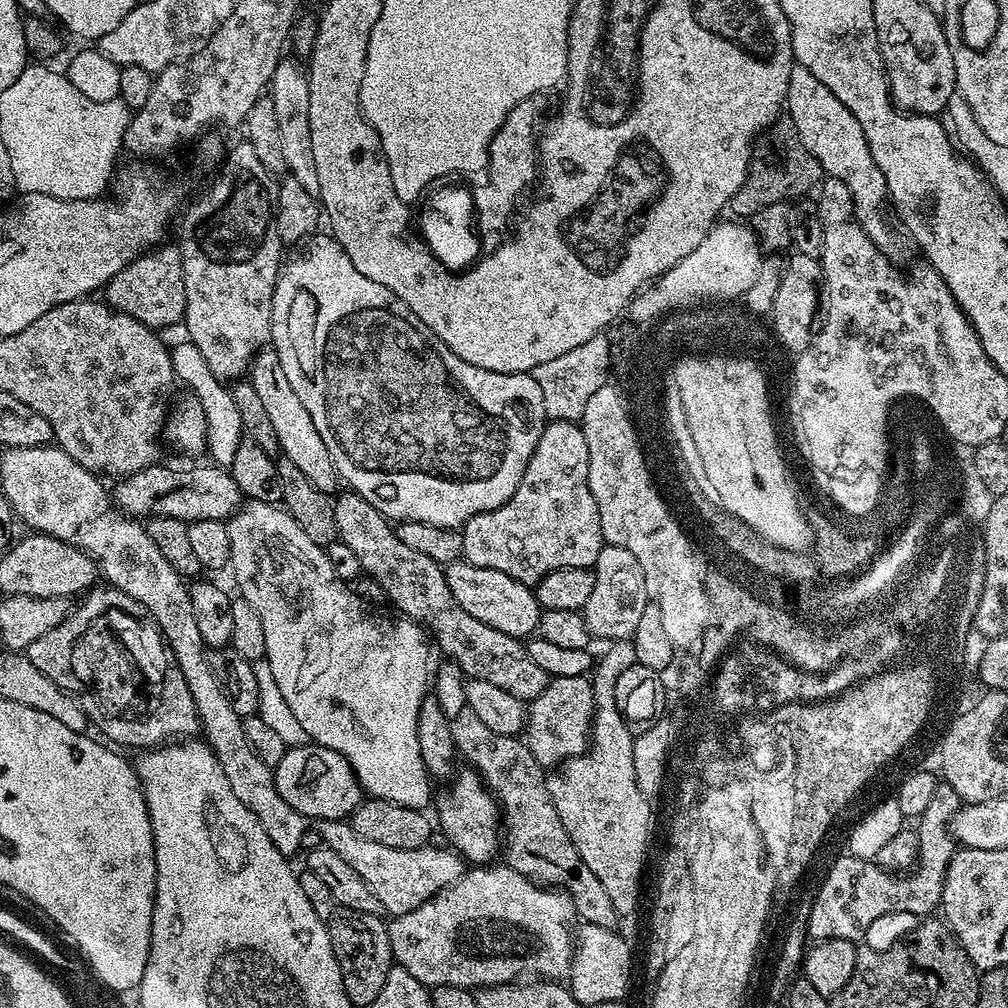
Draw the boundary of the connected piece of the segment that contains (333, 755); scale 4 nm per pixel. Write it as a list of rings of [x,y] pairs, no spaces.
[[[309,742],[289,747],[282,762],[274,765],[274,775],[278,794],[282,794],[286,806],[313,821],[351,817],[362,799],[362,789],[350,762],[327,744]]]

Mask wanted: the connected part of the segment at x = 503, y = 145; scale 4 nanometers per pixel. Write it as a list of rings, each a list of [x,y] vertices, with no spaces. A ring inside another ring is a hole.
[[[541,94],[518,102],[518,106],[514,106],[514,110],[510,110],[506,122],[499,128],[496,137],[490,142],[488,167],[486,169],[488,185],[485,188],[475,189],[474,192],[476,227],[480,237],[481,249],[491,250],[500,245],[513,223],[512,211],[515,210],[520,195],[528,187],[531,189],[537,183],[538,125],[545,119],[544,111],[548,108],[548,99],[547,95]]]

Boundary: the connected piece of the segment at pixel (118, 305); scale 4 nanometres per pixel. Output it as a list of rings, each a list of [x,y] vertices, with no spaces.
[[[161,243],[132,259],[121,272],[106,285],[106,303],[117,312],[126,314],[147,328],[161,330],[171,324],[179,325],[186,310],[186,282],[182,270],[182,254],[179,243]]]

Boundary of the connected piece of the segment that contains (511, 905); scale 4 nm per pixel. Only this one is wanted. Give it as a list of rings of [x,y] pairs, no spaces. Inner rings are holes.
[[[496,862],[491,866],[469,867],[437,896],[422,902],[422,906],[391,917],[387,926],[393,961],[399,967],[410,970],[410,974],[414,974],[425,988],[458,986],[479,990],[519,981],[523,972],[533,972],[533,977],[549,982],[563,981],[572,971],[574,925],[577,920],[576,908],[567,892],[541,886],[518,874],[518,870]]]

